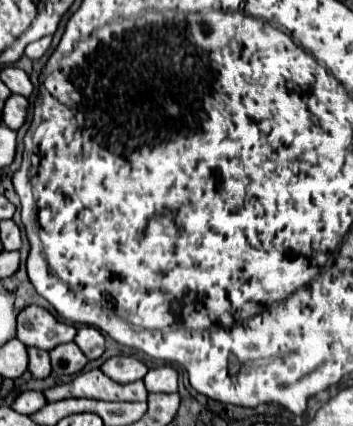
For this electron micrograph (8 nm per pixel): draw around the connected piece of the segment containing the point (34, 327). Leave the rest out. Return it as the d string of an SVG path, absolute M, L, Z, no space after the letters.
M30 305L18 313L16 337L28 347L38 347L38 349L50 351L56 345L70 343L74 339L74 335L76 335L74 325L60 323L44 307Z

